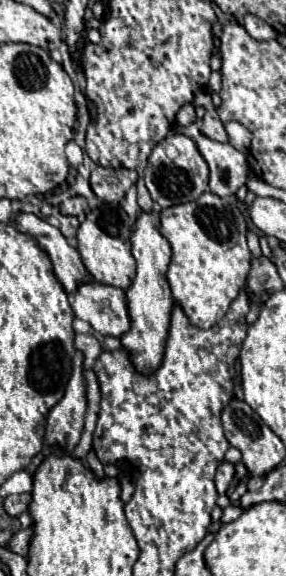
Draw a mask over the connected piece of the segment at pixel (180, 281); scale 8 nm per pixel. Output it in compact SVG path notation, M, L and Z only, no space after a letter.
M203 192L193 202L163 208L159 212L159 232L167 238L173 252L167 280L175 304L181 306L193 326L211 328L225 316L249 274L251 252L247 248L243 214L229 200L213 196L213 192Z

